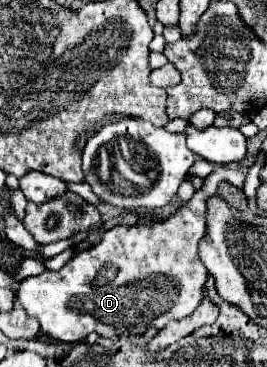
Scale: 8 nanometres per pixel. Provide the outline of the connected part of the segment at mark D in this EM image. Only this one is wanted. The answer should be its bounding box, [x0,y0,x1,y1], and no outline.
[16,165,250,343]

